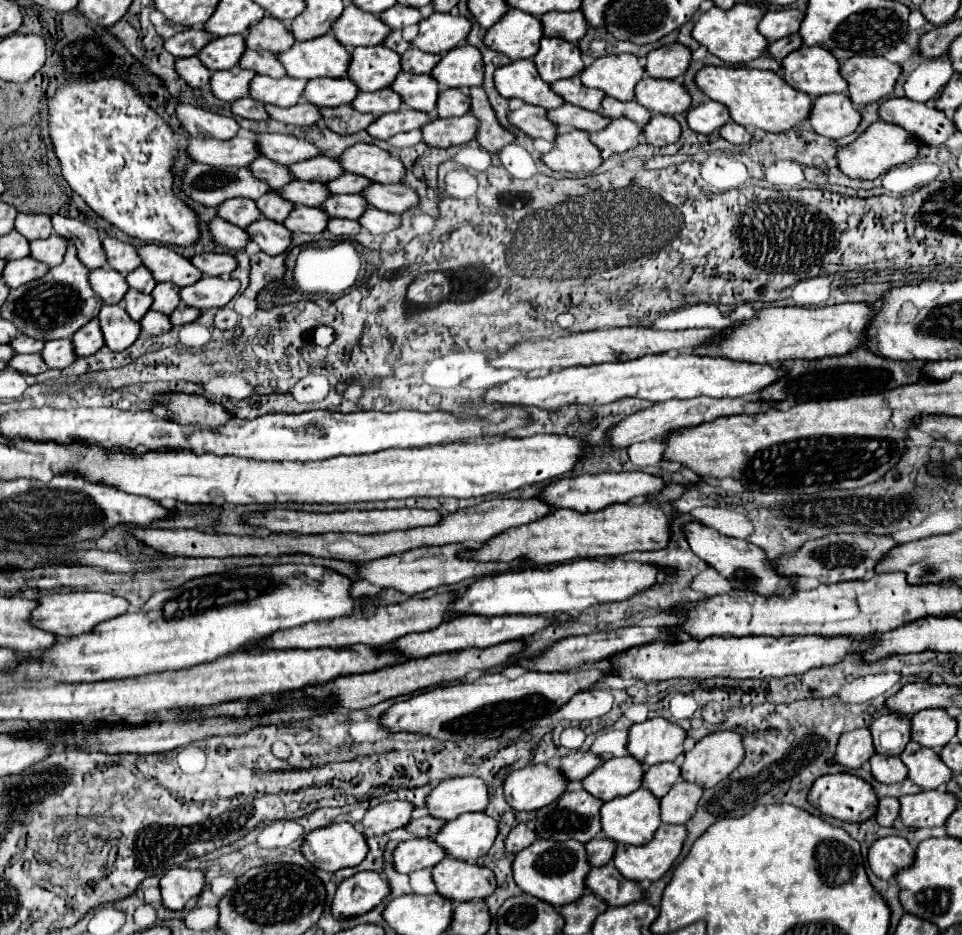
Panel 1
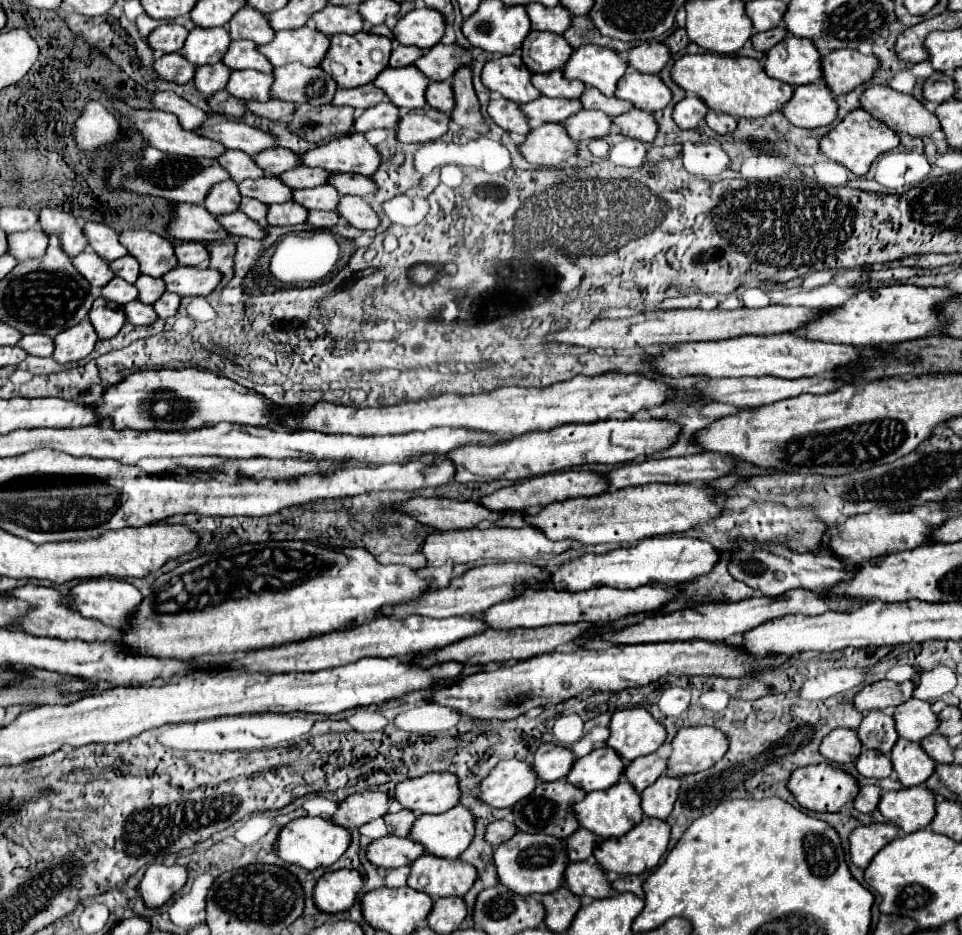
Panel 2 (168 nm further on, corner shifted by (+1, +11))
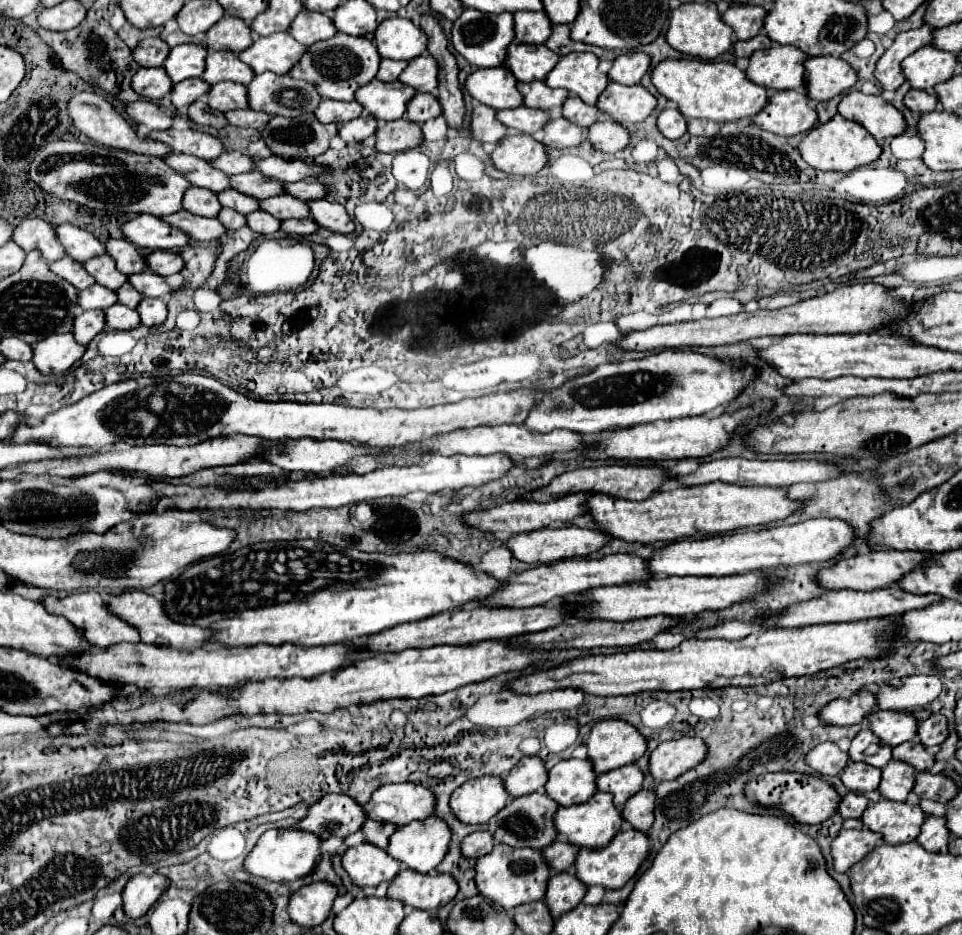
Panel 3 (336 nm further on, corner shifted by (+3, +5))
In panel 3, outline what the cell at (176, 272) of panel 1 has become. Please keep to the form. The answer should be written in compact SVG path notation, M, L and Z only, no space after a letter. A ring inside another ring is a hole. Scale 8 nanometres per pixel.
M109 239L105 247L107 247L107 253L115 259L117 269L121 273L133 275L133 273L141 273L143 269L147 269L145 255L141 255L139 249L127 239Z

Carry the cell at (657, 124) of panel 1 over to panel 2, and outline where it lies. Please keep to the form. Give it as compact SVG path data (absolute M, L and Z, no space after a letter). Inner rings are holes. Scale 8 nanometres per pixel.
M631 109L627 113L613 117L613 125L619 129L621 135L639 139L643 143L651 143L657 133L657 123L653 115L645 113L643 109Z

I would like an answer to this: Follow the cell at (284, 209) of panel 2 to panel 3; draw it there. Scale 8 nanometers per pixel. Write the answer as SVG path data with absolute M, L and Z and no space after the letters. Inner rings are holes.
M253 211L247 215L247 225L255 231L255 233L261 233L261 235L271 235L275 231L279 231L281 227L281 219L275 219L271 213L267 211Z

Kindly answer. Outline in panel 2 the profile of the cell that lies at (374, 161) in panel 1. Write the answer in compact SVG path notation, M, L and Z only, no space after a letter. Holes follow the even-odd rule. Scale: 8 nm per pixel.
M361 133L333 137L331 141L301 155L303 167L321 167L329 173L371 175L377 169L377 163L381 163L379 153Z

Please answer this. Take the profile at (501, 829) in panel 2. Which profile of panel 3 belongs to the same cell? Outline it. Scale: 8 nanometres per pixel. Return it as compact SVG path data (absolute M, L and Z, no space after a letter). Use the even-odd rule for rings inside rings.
M477 831L477 833L467 835L467 839L463 839L461 851L469 859L479 859L487 855L493 849L493 845L495 845L495 839L489 831Z

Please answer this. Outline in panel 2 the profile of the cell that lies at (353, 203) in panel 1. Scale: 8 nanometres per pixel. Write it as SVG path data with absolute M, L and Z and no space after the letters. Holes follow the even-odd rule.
M319 185L319 187L313 187L313 189L293 191L293 197L291 197L291 199L311 211L311 209L321 209L321 207L335 209L339 197L341 197L341 195L339 195L333 187L329 187L329 185Z

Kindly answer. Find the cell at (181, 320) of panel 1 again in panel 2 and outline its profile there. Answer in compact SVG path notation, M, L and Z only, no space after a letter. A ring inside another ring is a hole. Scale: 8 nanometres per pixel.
M167 291L167 293L163 293L163 295L155 301L153 309L155 309L157 317L167 319L167 317L173 317L173 315L177 313L179 303L181 303L181 299L179 299L175 293L169 293L169 291Z

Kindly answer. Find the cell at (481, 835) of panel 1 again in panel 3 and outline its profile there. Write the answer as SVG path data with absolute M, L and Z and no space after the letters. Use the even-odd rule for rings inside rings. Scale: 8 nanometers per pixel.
M433 815L427 817L425 821L411 821L409 825L399 827L389 839L387 853L415 871L431 873L443 861L443 855L447 855L449 845L451 845L451 829L447 827L447 823L443 823L443 819Z

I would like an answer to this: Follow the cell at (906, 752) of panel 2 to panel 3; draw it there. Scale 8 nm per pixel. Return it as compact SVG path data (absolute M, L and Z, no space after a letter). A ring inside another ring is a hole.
M893 759L883 769L879 791L883 797L891 801L905 801L907 795L913 791L917 771L909 767L909 763L895 763Z

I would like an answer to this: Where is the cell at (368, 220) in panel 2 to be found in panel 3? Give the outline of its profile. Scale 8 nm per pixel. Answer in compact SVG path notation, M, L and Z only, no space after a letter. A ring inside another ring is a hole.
M315 199L309 201L309 207L311 207L311 219L317 221L321 227L343 235L355 231L355 223L341 203L329 199Z

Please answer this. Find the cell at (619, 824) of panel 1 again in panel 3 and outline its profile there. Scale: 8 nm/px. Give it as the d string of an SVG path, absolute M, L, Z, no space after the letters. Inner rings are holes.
M595 793L585 803L571 805L571 807L559 807L553 821L555 821L555 829L561 839L565 839L573 845L579 845L579 847L601 849L601 847L607 847L607 843L611 843L611 839L621 831L623 815L621 815L621 809L617 809L613 805L611 793Z

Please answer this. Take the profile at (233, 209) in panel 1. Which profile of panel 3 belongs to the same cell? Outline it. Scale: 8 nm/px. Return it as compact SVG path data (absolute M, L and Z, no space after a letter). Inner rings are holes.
M189 187L183 197L185 211L201 217L217 217L221 211L221 203L217 199L217 193L201 189L201 187Z

